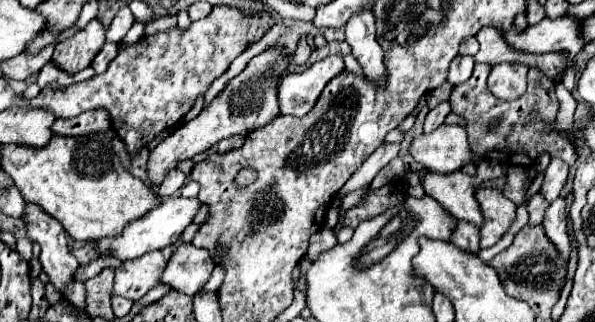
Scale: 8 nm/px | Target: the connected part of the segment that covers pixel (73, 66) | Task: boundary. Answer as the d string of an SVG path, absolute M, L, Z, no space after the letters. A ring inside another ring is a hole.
M92 19L74 37L56 45L52 63L58 69L66 71L68 75L74 75L74 73L90 67L92 59L98 55L98 51L104 47L104 43L106 43L106 35L104 35L102 23L98 19Z

